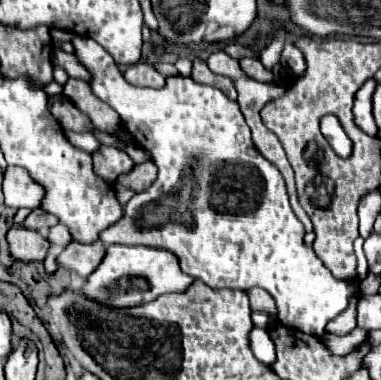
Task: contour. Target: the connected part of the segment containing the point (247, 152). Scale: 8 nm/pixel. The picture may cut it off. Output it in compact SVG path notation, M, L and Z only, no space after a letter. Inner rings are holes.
M76 35L76 37L72 39L72 45L74 45L74 55L76 55L76 59L78 59L78 61L86 67L86 71L92 75L92 79L88 81L92 93L94 93L100 101L108 103L108 105L120 115L120 121L122 121L124 129L128 131L128 135L132 137L132 141L134 141L138 147L142 147L144 151L148 151L150 157L152 157L152 161L158 165L158 179L152 183L152 187L146 189L146 191L142 191L142 193L138 193L138 195L134 195L134 197L128 201L128 205L124 207L124 217L122 217L120 221L116 221L112 227L108 227L106 231L102 231L102 233L100 233L100 241L102 241L104 245L122 243L122 245L150 245L150 247L170 249L170 253L174 253L174 255L178 257L182 271L184 271L186 275L194 277L194 279L204 281L210 289L224 289L224 287L230 287L230 289L248 291L248 289L252 289L252 287L262 287L262 289L266 289L266 291L274 297L276 307L278 307L277 318L282 325L290 325L292 329L298 329L298 331L302 331L302 333L310 333L310 335L314 335L314 337L322 337L326 323L328 323L330 319L334 319L338 313L342 313L342 311L348 307L350 291L352 291L352 295L356 295L356 293L360 293L360 289L358 289L356 283L352 283L352 287L350 287L350 281L338 281L338 279L334 279L332 273L330 273L330 271L322 265L322 261L316 257L316 253L314 253L310 247L304 245L304 241L302 241L302 237L304 237L304 227L302 227L302 223L296 219L296 215L294 215L294 211L292 211L292 207L290 207L290 203L288 203L284 179L282 179L280 171L278 171L270 161L266 161L266 159L258 153L258 149L254 147L254 143L252 143L252 139L250 139L250 129L248 129L248 125L246 125L246 121L244 121L244 117L242 117L242 113L240 113L238 103L236 103L236 101L230 101L218 87L200 85L200 83L196 83L196 81L192 81L192 79L188 79L188 77L168 77L164 89L132 87L132 85L128 85L128 81L124 79L124 75L120 73L120 69L118 69L116 63L112 61L112 57L110 57L98 43L94 43L90 37L80 37L80 35ZM182 181L184 181L184 209L182 209L180 195L178 195L180 183L182 183Z

